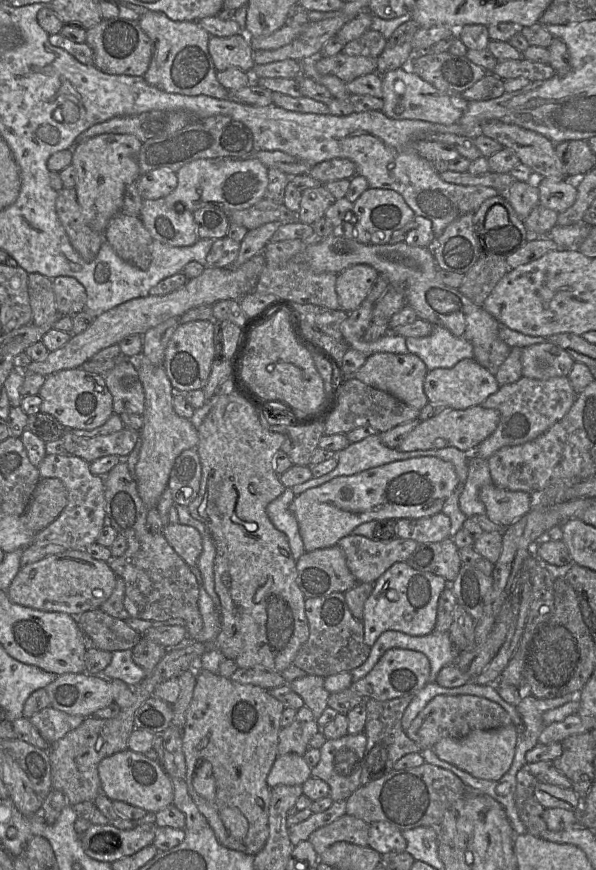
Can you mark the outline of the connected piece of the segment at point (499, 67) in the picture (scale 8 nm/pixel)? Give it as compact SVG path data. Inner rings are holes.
M525 58L517 60L498 61L492 73L502 80L524 77L530 82L546 80L555 74L555 70L548 63L539 63Z

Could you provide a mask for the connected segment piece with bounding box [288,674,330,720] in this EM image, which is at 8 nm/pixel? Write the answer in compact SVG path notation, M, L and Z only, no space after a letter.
M306 674L288 684L303 699L304 706L312 711L315 720L328 707L330 693L324 688L324 679L320 676Z

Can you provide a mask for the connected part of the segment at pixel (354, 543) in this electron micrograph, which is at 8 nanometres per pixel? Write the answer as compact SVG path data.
M355 534L337 542L358 583L374 583L393 564L406 562L418 545L412 539L373 540Z

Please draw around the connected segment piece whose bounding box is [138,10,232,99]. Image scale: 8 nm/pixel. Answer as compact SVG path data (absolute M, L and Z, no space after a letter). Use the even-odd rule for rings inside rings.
M148 11L140 16L138 23L148 35L153 45L153 55L147 72L143 75L145 81L168 93L188 96L206 95L217 99L229 99L232 93L227 91L216 77L213 60L208 50L211 35L197 21L173 21L163 12Z

